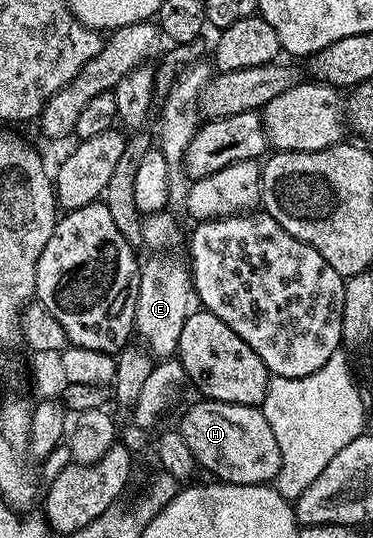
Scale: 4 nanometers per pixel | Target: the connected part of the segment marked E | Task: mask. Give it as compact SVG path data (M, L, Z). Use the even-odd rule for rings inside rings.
M153 254L149 261L140 265L139 294L136 295L136 322L134 331L140 343L156 359L176 355L179 335L189 316L193 303L191 272L169 254Z

